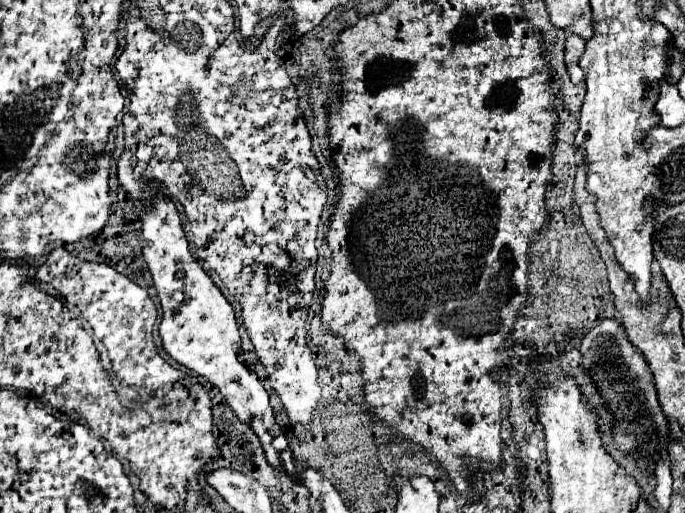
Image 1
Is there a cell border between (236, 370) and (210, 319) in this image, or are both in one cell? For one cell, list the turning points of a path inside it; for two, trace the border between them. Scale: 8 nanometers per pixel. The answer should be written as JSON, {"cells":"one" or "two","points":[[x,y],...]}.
{"cells":"one","points":[[224,344]]}

